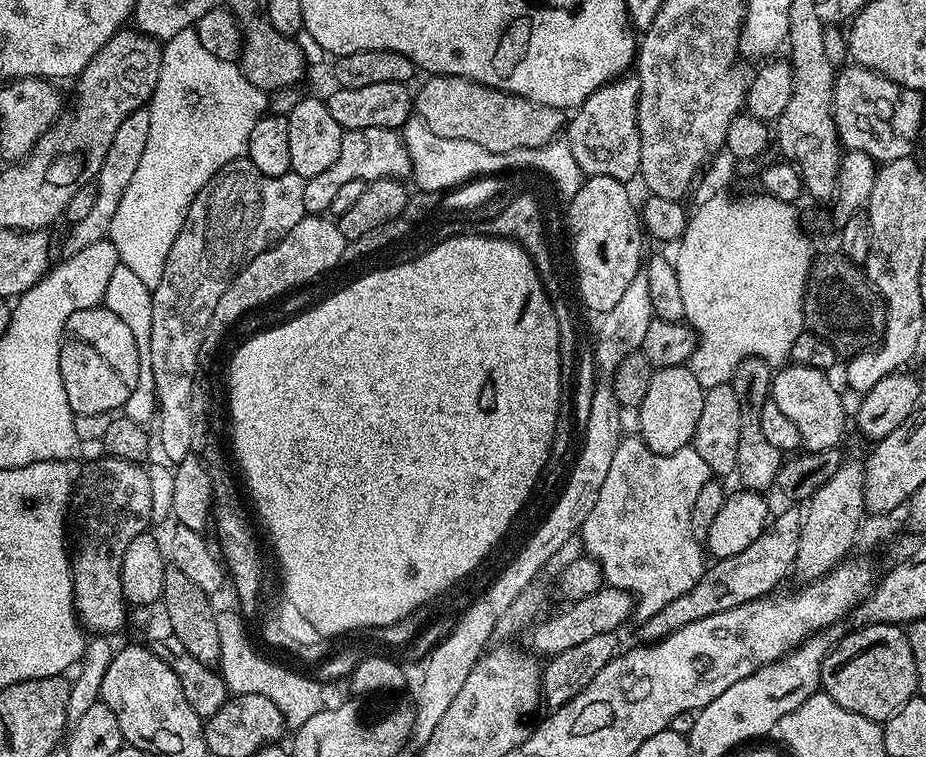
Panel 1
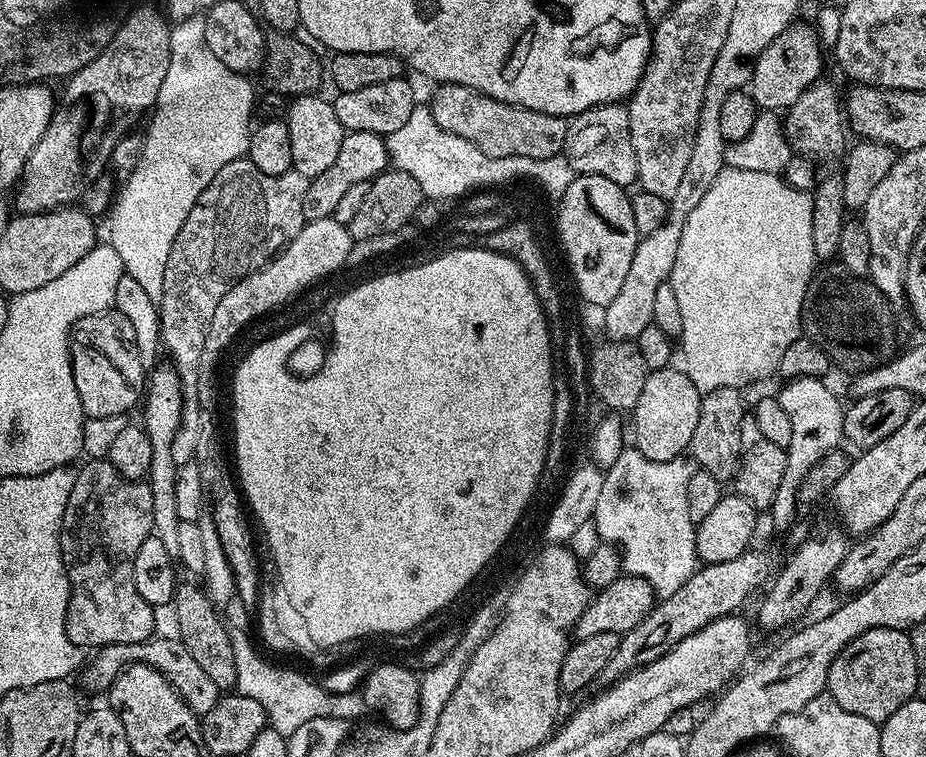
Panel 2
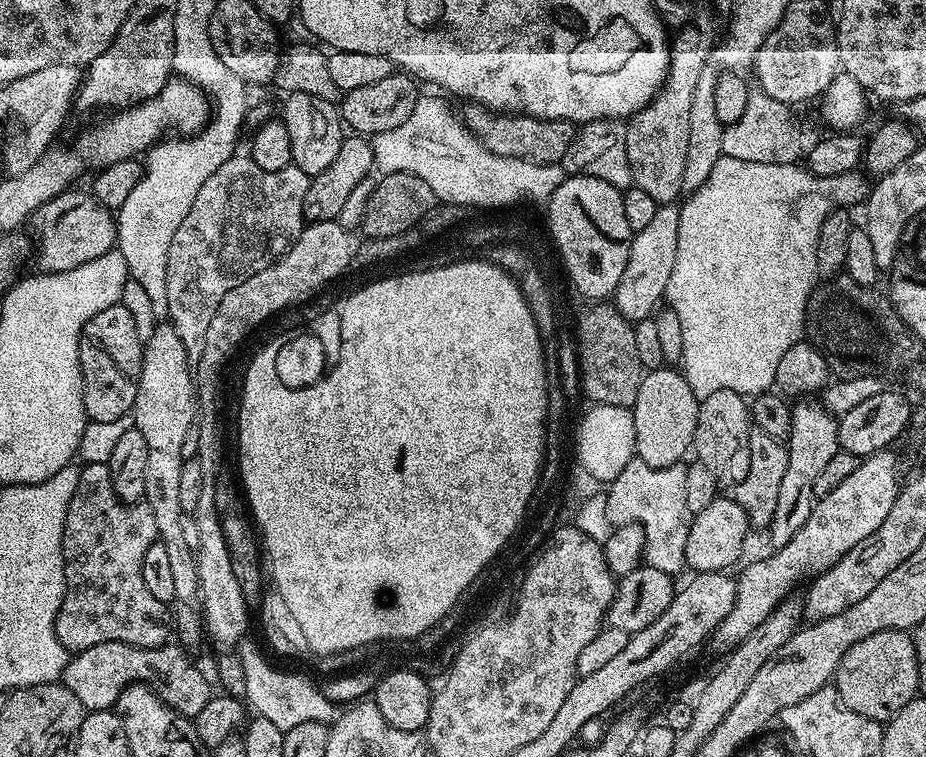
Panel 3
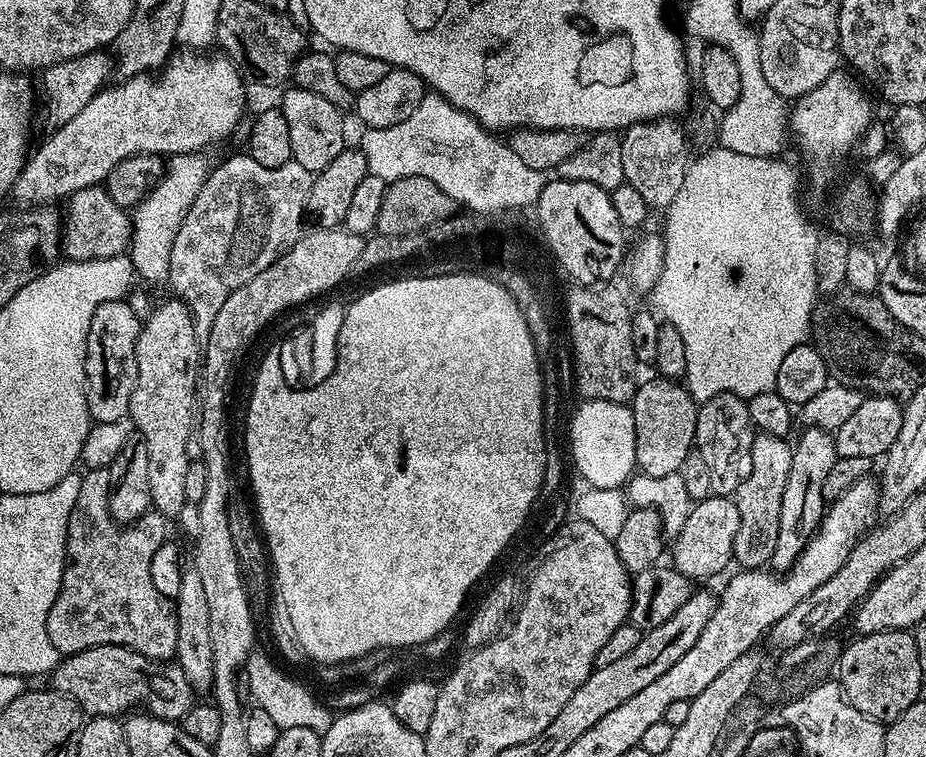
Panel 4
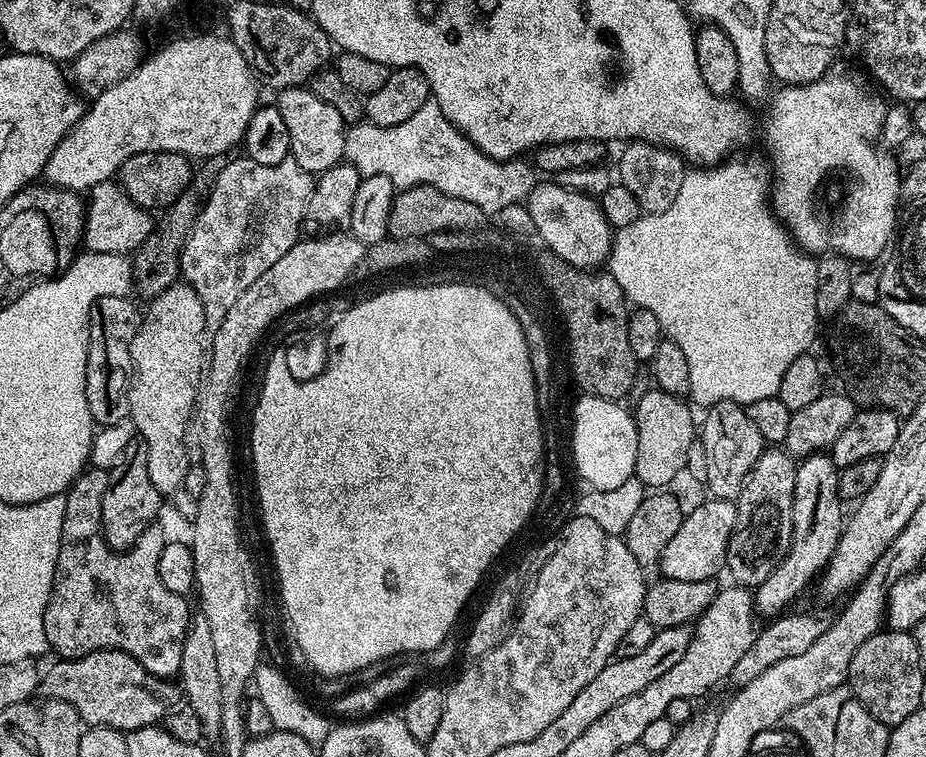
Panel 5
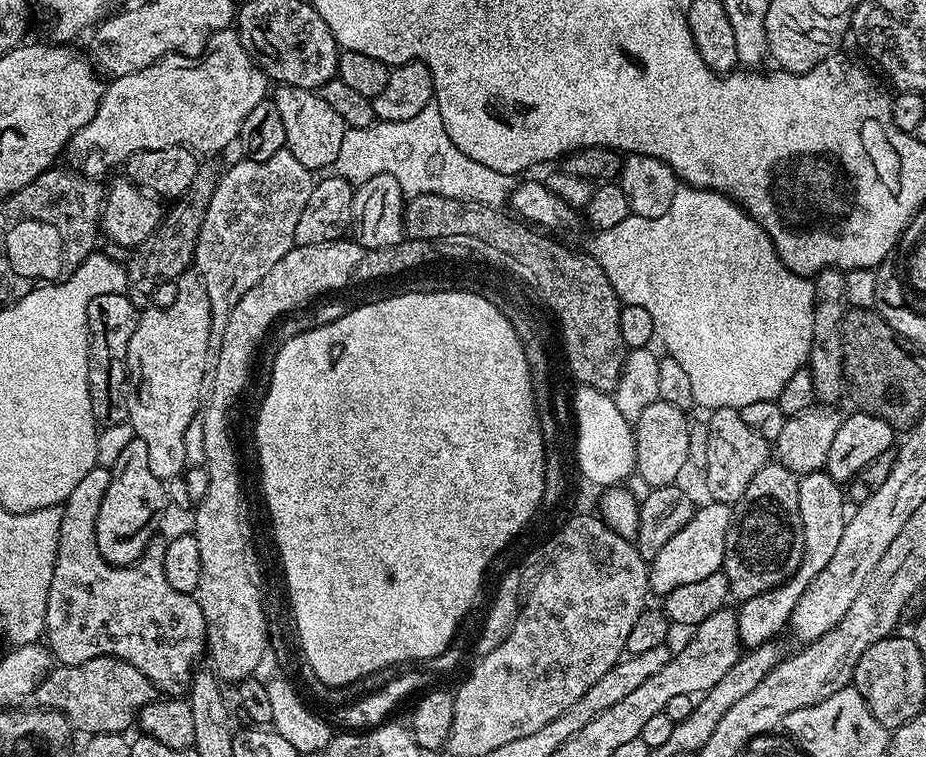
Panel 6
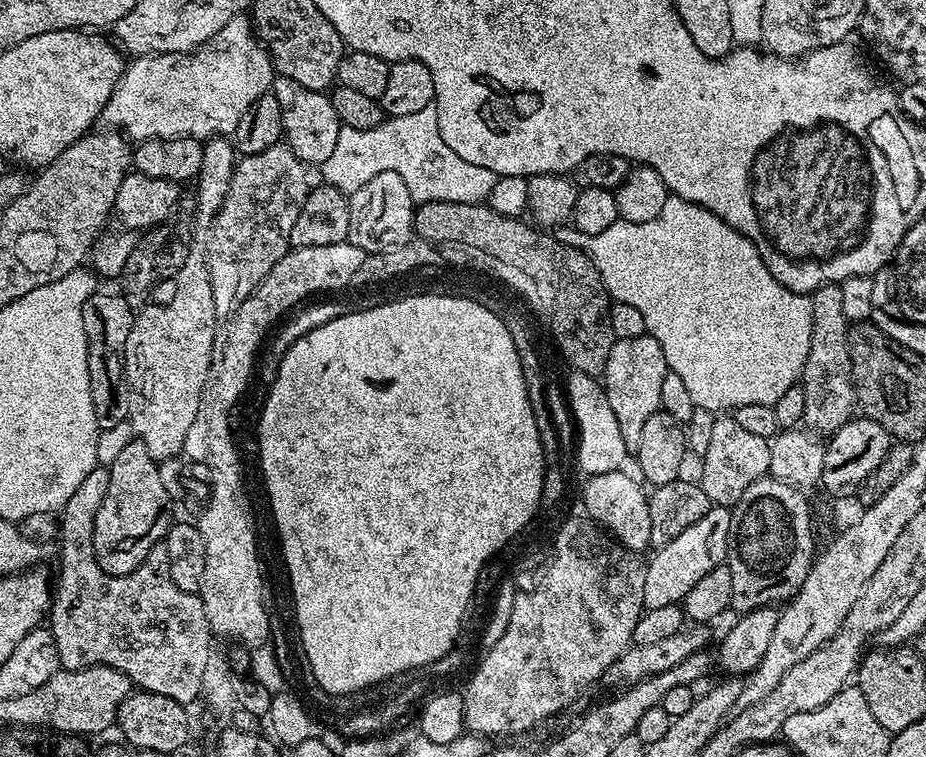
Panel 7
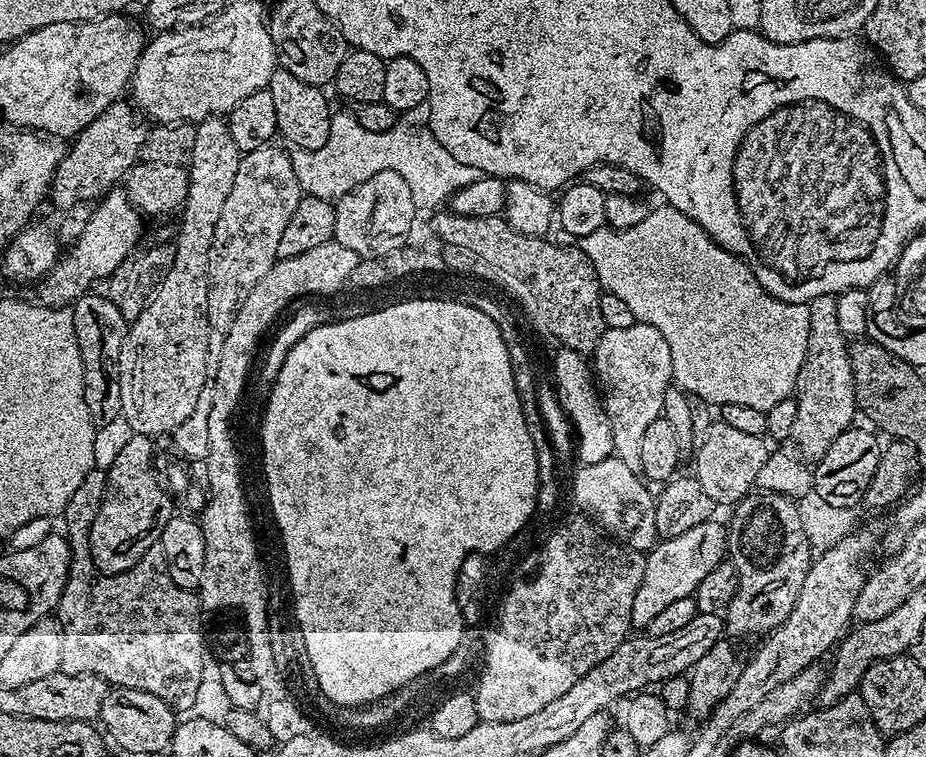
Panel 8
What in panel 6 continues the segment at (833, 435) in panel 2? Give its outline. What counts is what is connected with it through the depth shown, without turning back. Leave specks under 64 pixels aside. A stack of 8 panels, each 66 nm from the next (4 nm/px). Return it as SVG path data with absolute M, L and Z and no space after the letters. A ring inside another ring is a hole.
M827 471L809 472L799 477L800 485L798 486L798 510L800 511L800 521L802 522L802 534L804 535L804 553L802 554L802 562L798 566L798 570L789 580L777 588L766 590L762 594L758 594L754 598L743 601L735 609L736 621L738 622L738 638L741 645L745 649L756 648L760 644L767 644L777 639L776 635L780 631L789 627L792 619L792 611L794 606L798 606L798 598L802 598L802 594L806 590L806 586L810 586L810 582L814 578L818 578L818 574L822 574L822 570L826 570L827 564L830 563L830 557L834 555L834 549L838 546L838 541L842 538L842 530L846 523L846 511L844 512L844 504L846 505L846 492L843 487L834 479L828 476Z

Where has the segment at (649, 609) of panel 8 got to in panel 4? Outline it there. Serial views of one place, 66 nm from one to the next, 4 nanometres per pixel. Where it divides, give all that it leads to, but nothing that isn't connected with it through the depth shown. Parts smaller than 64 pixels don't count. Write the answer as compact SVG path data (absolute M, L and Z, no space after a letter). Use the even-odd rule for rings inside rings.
M709 494L704 500L697 501L688 512L683 530L674 538L671 567L689 576L693 582L718 575L728 560L730 564L733 559L734 535L737 534L740 517L735 499L729 496Z

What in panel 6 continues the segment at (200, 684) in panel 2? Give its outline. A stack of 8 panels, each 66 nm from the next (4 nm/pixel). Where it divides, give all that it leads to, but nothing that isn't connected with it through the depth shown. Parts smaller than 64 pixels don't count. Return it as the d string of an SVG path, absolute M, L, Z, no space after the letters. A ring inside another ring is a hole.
M99 656L90 658L90 662L81 664L60 664L53 667L48 677L32 691L31 703L37 708L52 708L55 712L61 712L69 724L77 733L88 732L119 732L127 733L128 727L137 723L140 712L150 703L157 699L156 687L130 662L120 660L116 656Z

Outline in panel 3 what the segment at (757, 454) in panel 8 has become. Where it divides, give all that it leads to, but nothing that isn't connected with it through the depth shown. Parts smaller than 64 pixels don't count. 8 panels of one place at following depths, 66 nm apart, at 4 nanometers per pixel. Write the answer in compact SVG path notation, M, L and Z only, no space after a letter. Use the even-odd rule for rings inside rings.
M714 390L714 394L703 397L698 410L698 426L694 430L694 456L699 463L710 466L721 481L724 480L728 486L734 486L742 478L746 478L746 470L750 470L750 434L753 430L752 417L750 415L750 404L745 397L734 390Z

